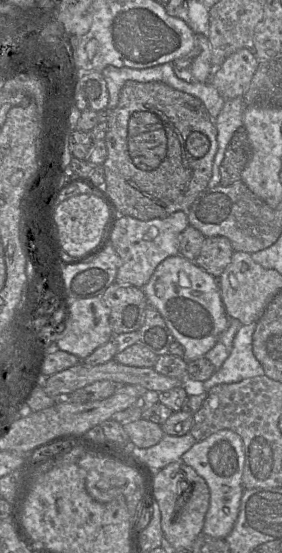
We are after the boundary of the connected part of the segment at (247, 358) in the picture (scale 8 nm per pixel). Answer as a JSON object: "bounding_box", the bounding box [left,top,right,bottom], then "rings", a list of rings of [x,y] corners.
{"bounding_box":[203,323,264,392],"rings":[[[256,323],[241,325],[238,329],[230,355],[215,373],[203,382],[207,392],[218,384],[239,382],[264,375],[264,369],[253,353],[253,333]]]}

